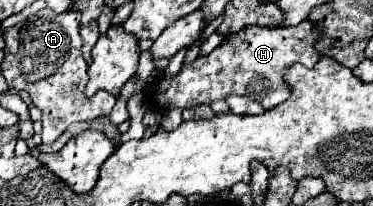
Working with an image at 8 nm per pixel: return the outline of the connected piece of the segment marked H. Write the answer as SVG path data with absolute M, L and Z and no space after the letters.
M303 21L295 27L245 27L233 35L229 35L219 47L215 47L209 55L197 57L193 63L181 67L181 71L169 81L169 77L161 75L155 83L155 107L163 109L187 109L195 105L209 105L219 99L227 99L229 95L245 95L253 101L261 103L263 109L273 109L283 103L291 89L283 81L283 73L293 63L303 63L313 67L319 61L319 53L315 51L317 31L309 21Z

